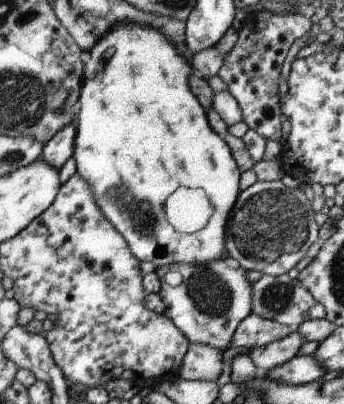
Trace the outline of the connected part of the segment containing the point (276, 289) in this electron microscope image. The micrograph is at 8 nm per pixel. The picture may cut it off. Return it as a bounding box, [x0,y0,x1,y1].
[251,273,325,326]

